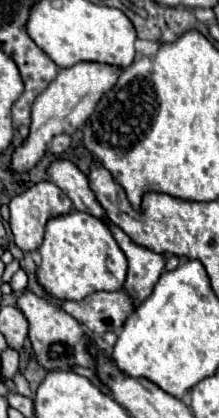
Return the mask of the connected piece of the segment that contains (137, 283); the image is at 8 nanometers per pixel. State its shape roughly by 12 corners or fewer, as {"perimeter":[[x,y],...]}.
{"perimeter":[[108,218],[128,258],[124,288],[140,306],[164,272],[166,256],[138,246]]}

